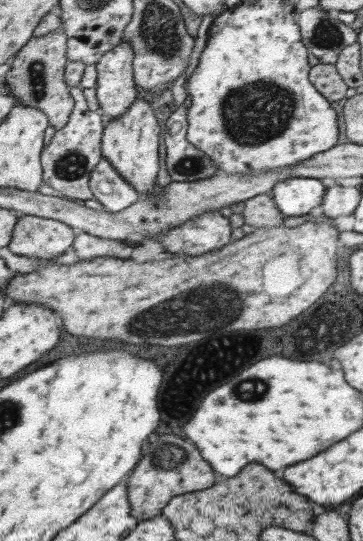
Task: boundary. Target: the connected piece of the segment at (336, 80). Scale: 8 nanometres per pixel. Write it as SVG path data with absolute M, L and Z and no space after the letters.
M317 63L315 66L311 66L308 79L327 102L333 102L345 96L347 86L338 76L333 64Z

